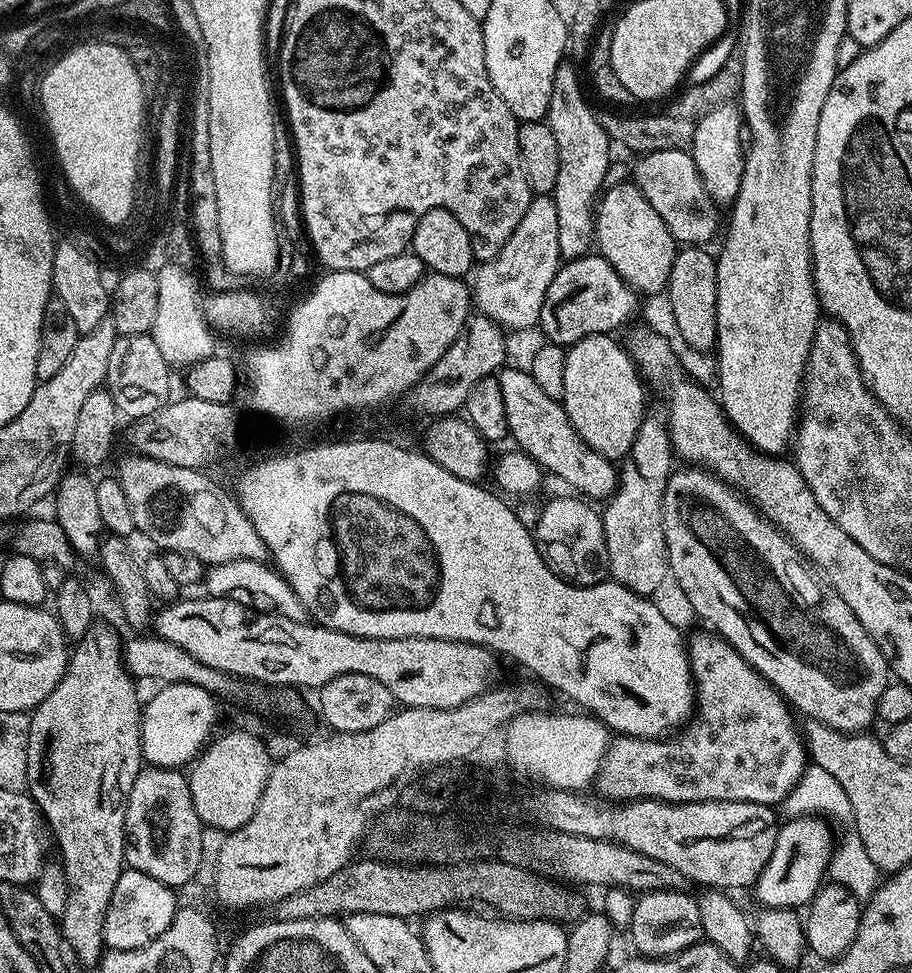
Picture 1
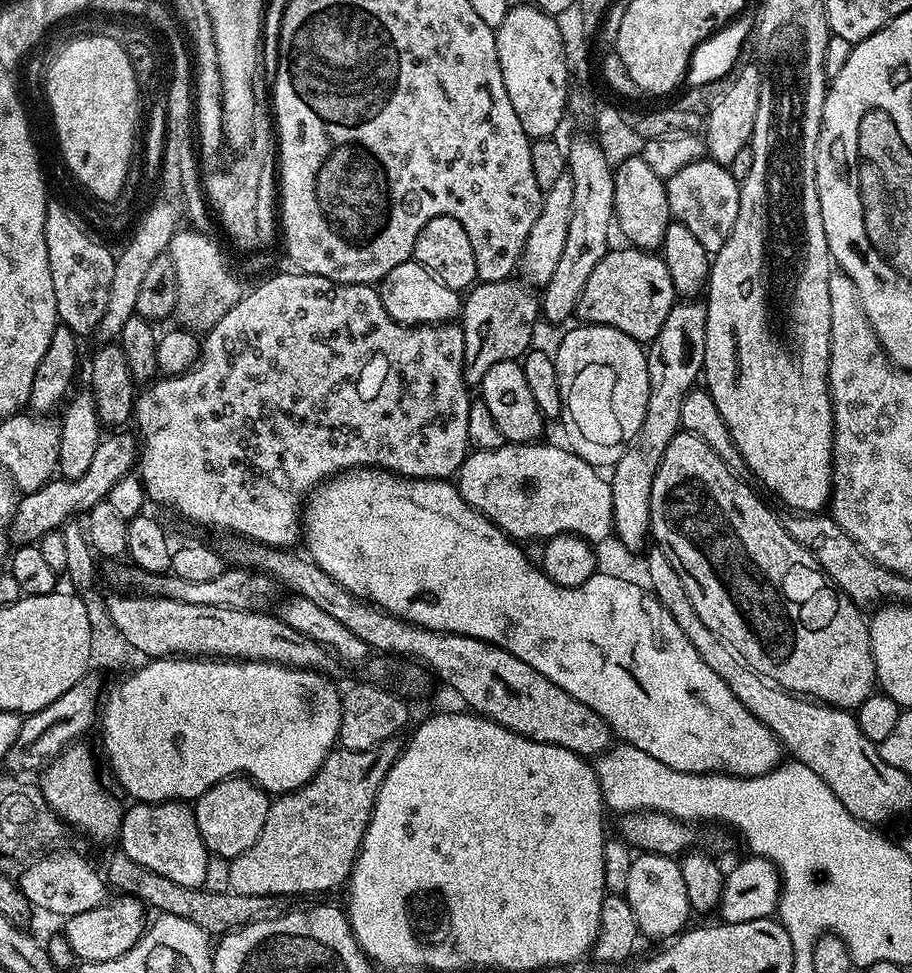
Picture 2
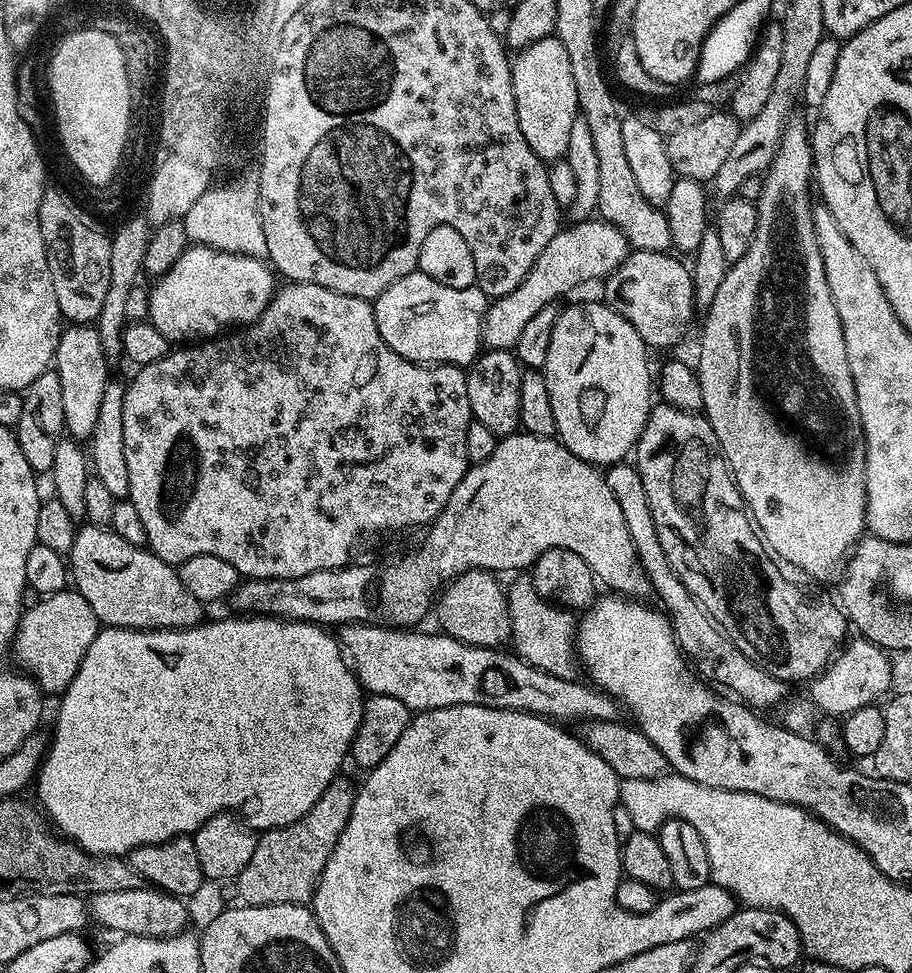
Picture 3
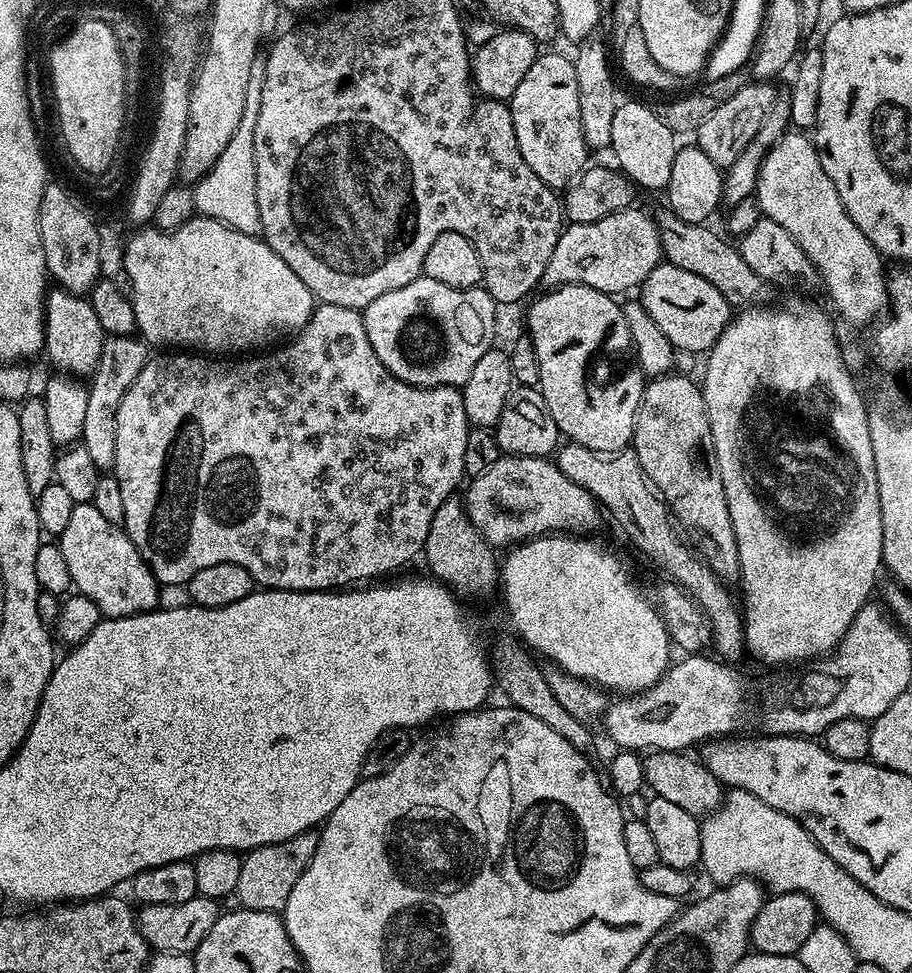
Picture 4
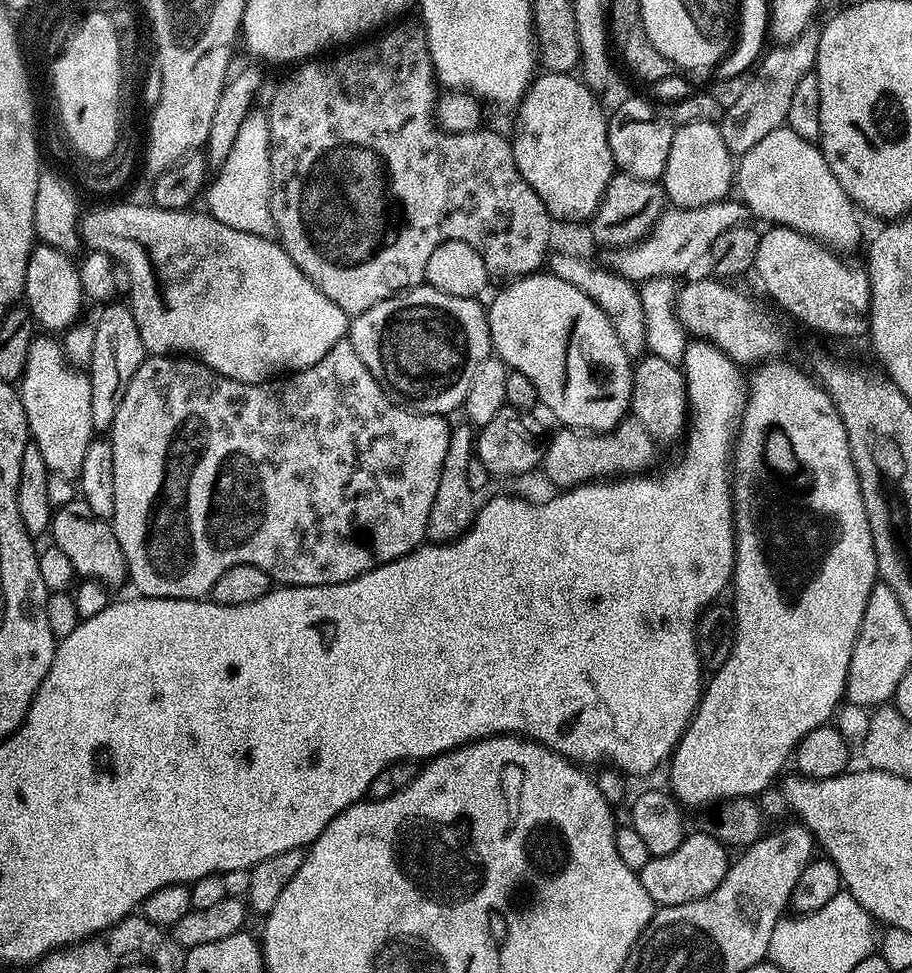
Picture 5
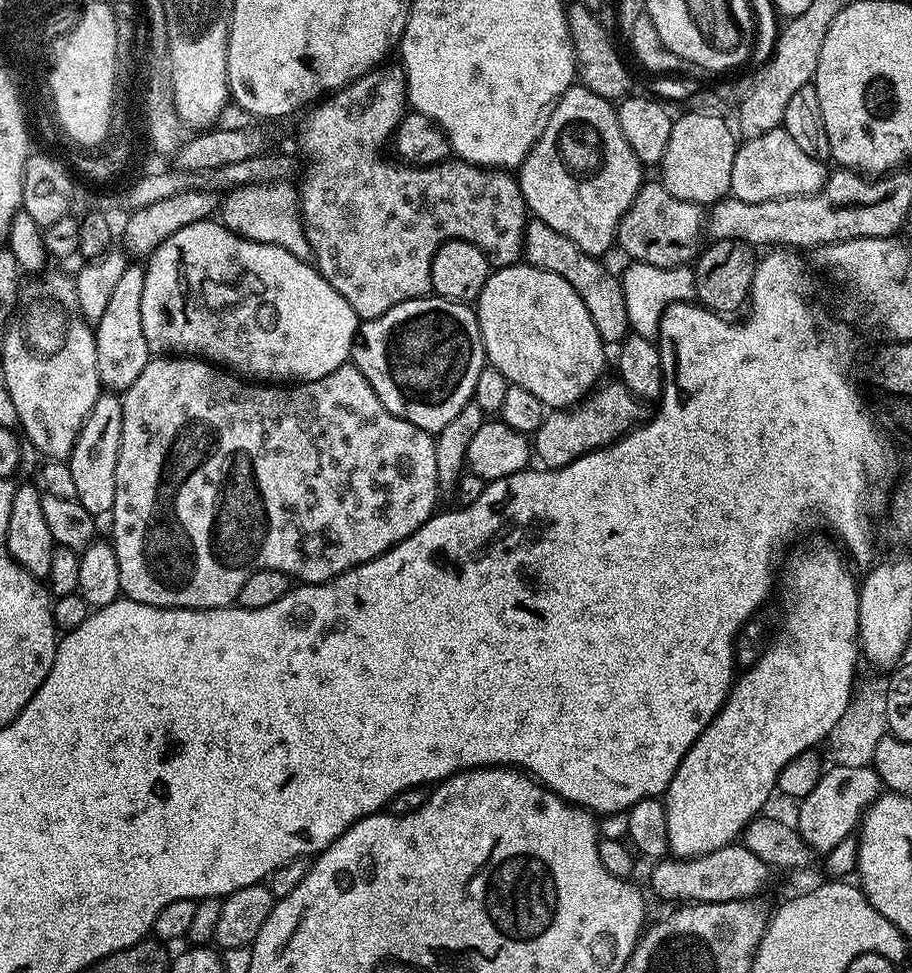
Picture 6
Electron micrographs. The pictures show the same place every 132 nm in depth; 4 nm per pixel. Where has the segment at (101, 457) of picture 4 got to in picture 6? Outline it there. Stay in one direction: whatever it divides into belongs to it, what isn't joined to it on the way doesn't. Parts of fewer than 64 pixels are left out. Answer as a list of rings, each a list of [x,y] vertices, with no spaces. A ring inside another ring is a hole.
[[[132,262],[123,271],[115,289],[111,291],[106,312],[94,325],[96,353],[98,354],[98,378],[109,393],[122,394],[142,374],[148,364],[150,353],[146,334],[142,334],[142,286],[144,264]]]

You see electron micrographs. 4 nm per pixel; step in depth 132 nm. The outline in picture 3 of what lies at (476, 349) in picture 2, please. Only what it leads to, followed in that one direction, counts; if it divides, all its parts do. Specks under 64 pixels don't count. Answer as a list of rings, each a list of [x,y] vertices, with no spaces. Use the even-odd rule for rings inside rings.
[[[589,218],[572,222],[561,227],[546,250],[538,254],[534,266],[530,266],[530,274],[518,282],[514,290],[505,296],[497,296],[489,303],[488,313],[484,315],[482,326],[482,344],[485,349],[515,349],[518,334],[526,327],[526,322],[542,310],[542,306],[555,304],[567,294],[571,288],[579,286],[583,280],[603,281],[616,267],[627,258],[630,251],[628,239],[613,224],[607,224],[599,218]]]

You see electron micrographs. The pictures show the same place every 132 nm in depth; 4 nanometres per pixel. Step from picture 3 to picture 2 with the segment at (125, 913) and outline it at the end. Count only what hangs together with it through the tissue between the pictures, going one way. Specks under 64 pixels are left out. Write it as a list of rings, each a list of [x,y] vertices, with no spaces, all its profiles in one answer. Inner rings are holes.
[[[56,852],[53,856],[44,854],[35,862],[29,863],[22,879],[24,897],[33,909],[49,912],[52,916],[67,918],[74,914],[86,914],[86,910],[94,910],[105,903],[104,888],[106,880],[88,865],[84,856],[76,852]]]

